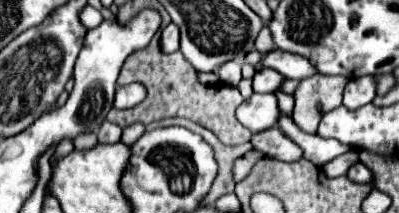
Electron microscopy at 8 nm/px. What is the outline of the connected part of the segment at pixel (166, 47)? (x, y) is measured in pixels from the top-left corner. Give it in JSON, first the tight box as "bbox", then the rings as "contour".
{"bbox":[161,22,179,54],"contour":[[[173,22],[167,24],[161,32],[161,50],[167,54],[179,50],[179,28]]]}

